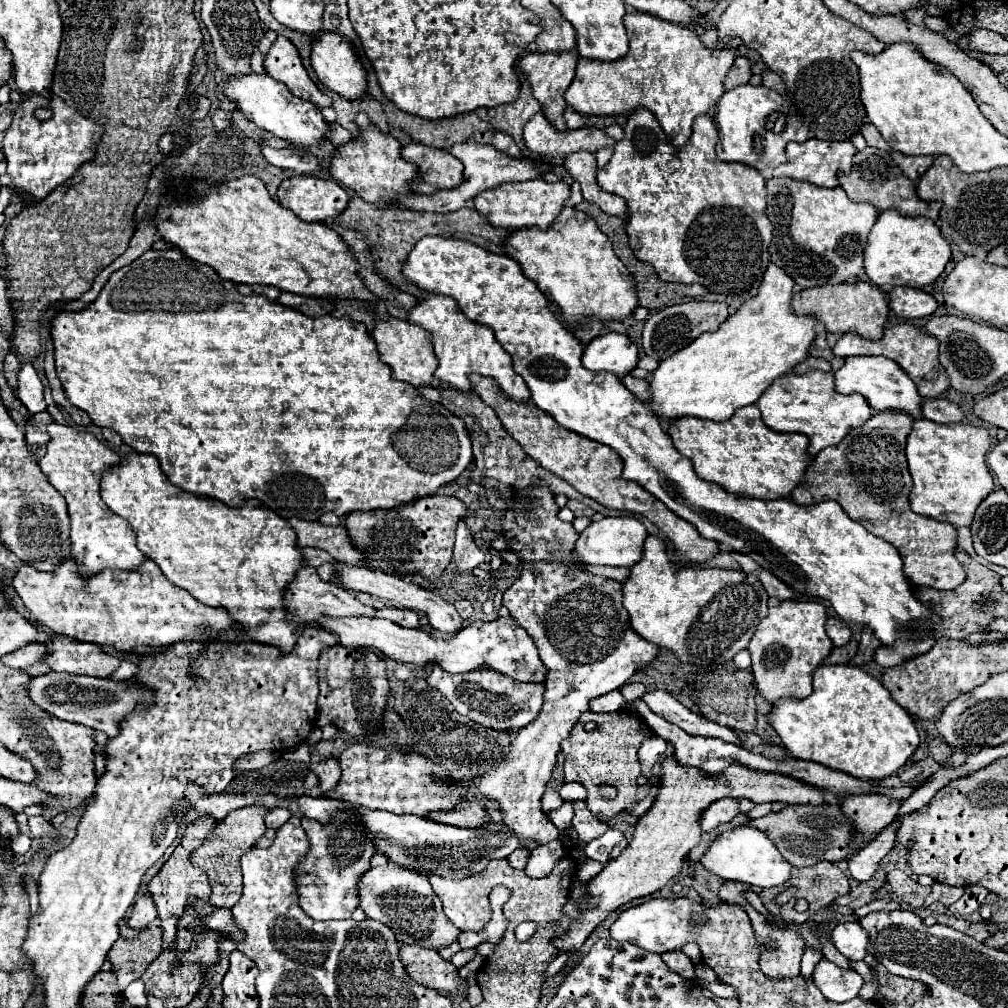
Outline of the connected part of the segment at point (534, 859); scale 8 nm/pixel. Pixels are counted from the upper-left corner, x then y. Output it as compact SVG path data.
M551 841L543 847L537 847L531 851L529 863L525 867L525 873L531 877L545 877L553 871L553 867L557 865L557 861L563 857L565 849L561 841Z

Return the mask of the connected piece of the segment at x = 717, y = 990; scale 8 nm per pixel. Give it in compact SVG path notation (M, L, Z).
M719 981L707 985L707 989L709 989L715 997L727 997L727 999L731 999L731 997L735 999L735 997L737 997L737 991L735 991L733 987L729 987L729 985L721 985Z

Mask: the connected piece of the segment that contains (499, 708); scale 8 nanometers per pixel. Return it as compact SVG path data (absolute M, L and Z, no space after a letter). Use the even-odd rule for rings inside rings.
M439 665L423 667L427 673L427 685L437 689L453 707L457 713L469 717L471 721L477 721L491 729L521 729L537 713L543 705L543 683L523 683L513 681L513 677L505 677L503 673L493 673L493 669L473 669L473 673L445 673Z

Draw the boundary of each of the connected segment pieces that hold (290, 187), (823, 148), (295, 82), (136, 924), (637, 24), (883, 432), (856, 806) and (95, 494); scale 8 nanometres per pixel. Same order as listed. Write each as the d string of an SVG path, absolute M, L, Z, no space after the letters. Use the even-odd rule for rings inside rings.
M295 175L281 181L277 201L303 221L335 219L349 203L347 191L333 179Z
M809 139L805 143L789 143L787 149L787 163L779 165L773 169L773 177L789 177L795 181L805 181L817 187L837 187L837 173L839 171L849 171L851 169L851 159L857 153L855 147L849 141L841 143L831 143L831 141L819 141L819 139Z
M277 37L273 49L265 59L265 69L273 79L285 83L291 89L291 93L319 105L319 109L331 105L331 99L325 93L321 93L317 85L311 81L307 69L303 67L299 51L287 37Z
M139 897L139 899L135 901L135 905L133 905L133 913L131 913L131 917L129 917L129 927L141 931L141 929L145 929L155 917L157 917L157 909L155 909L153 901L147 899L147 897Z
M627 13L625 27L629 37L627 57L613 63L581 59L577 65L575 79L565 93L565 101L581 115L599 115L599 117L617 117L617 115L627 117L635 109L649 109L657 117L669 143L683 147L691 137L693 119L697 115L711 111L719 101L719 97L725 93L723 79L733 67L735 53L731 49L707 49L691 29L677 23L669 23L649 13Z
M889 409L871 415L865 425L851 429L841 443L825 447L815 457L813 465L807 469L805 483L791 493L791 499L801 505L827 499L837 501L853 521L897 547L903 559L903 571L913 585L955 589L965 581L965 571L955 557L957 529L949 523L917 515L909 505L911 475L903 449L913 421L909 413L891 413ZM881 495L893 497L885 499Z
M857 793L857 795L847 795L841 801L841 807L861 831L860 838L851 843L851 847L858 853L879 834L883 827L887 827L887 823L891 823L897 817L901 801L885 797L881 793Z
M51 421L47 425L51 441L47 453L39 461L41 471L49 483L65 497L71 519L71 549L81 575L95 575L101 569L135 569L145 555L135 545L135 533L129 523L115 515L99 497L99 481L105 467L119 463L119 455L111 451L103 441L89 433L81 425L61 425Z

